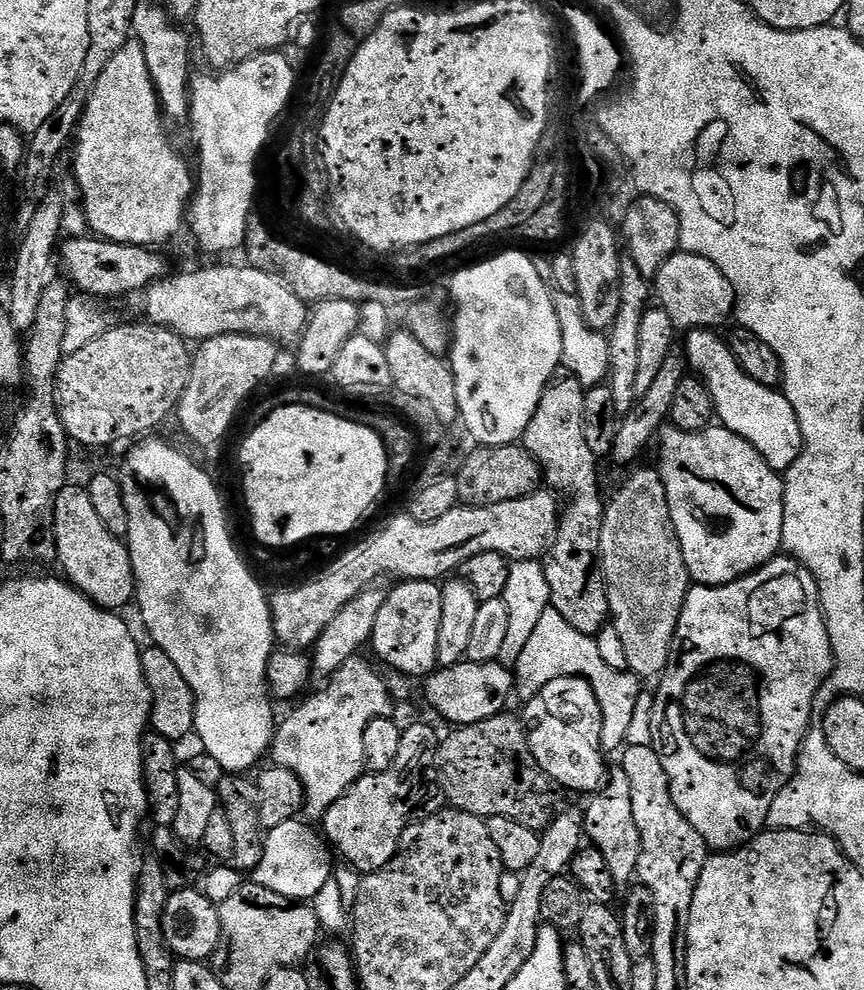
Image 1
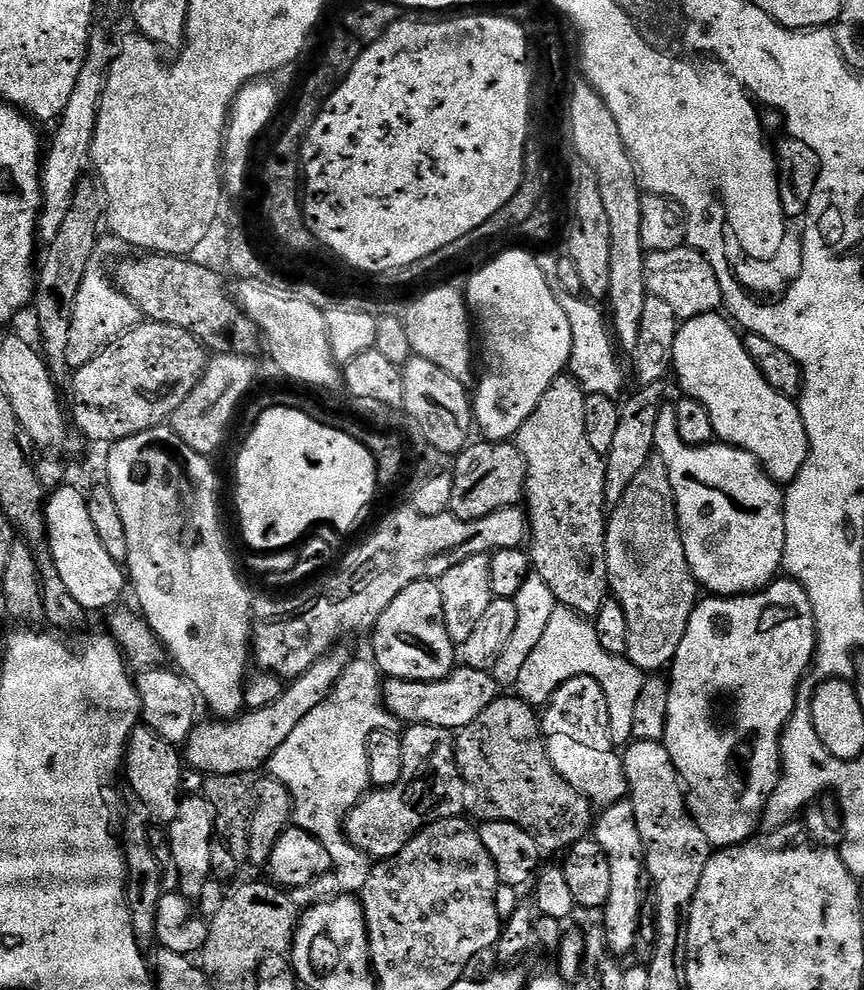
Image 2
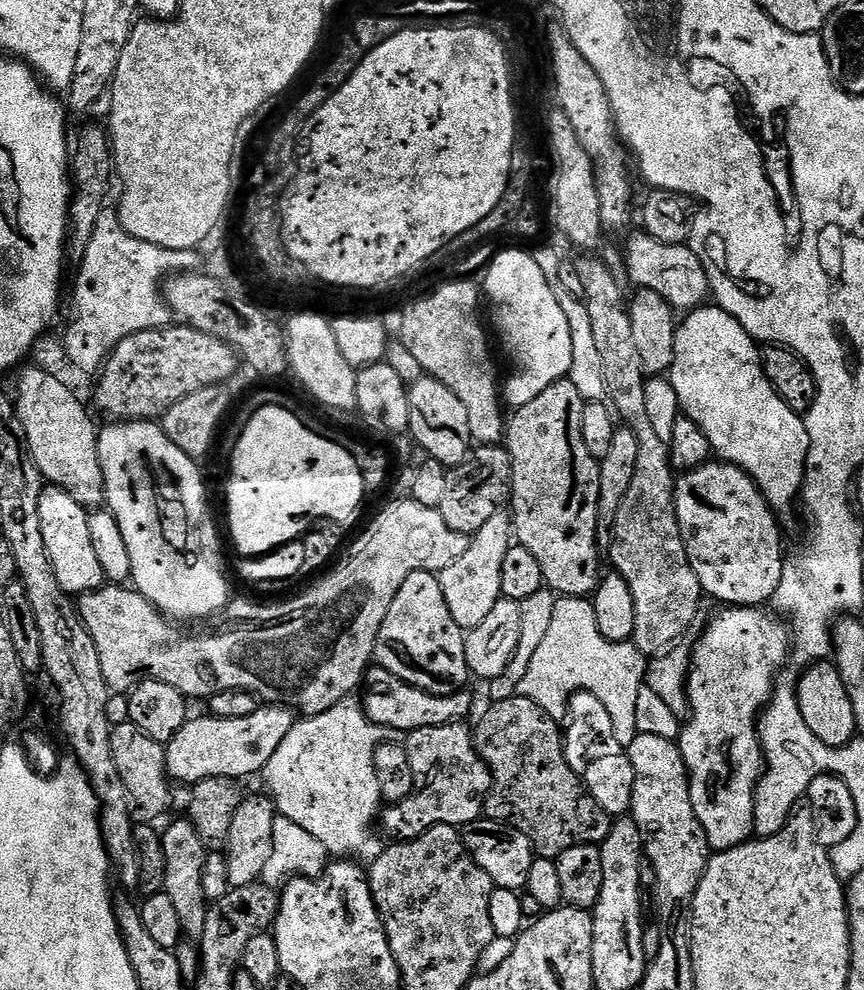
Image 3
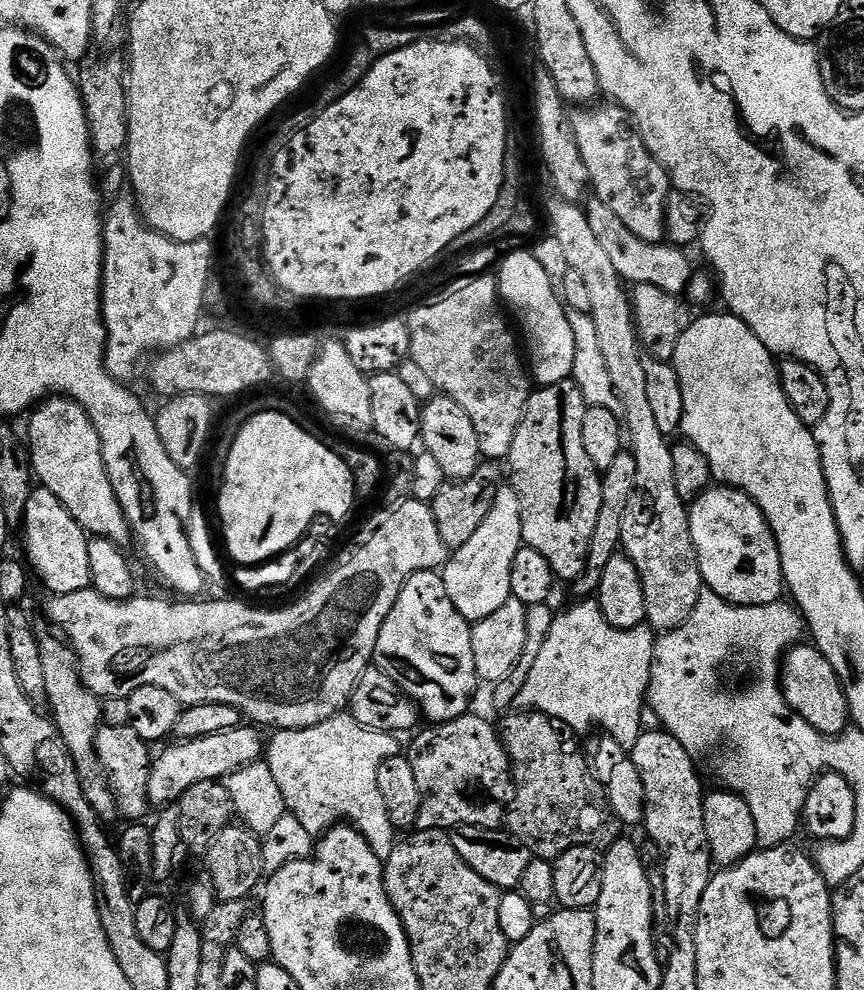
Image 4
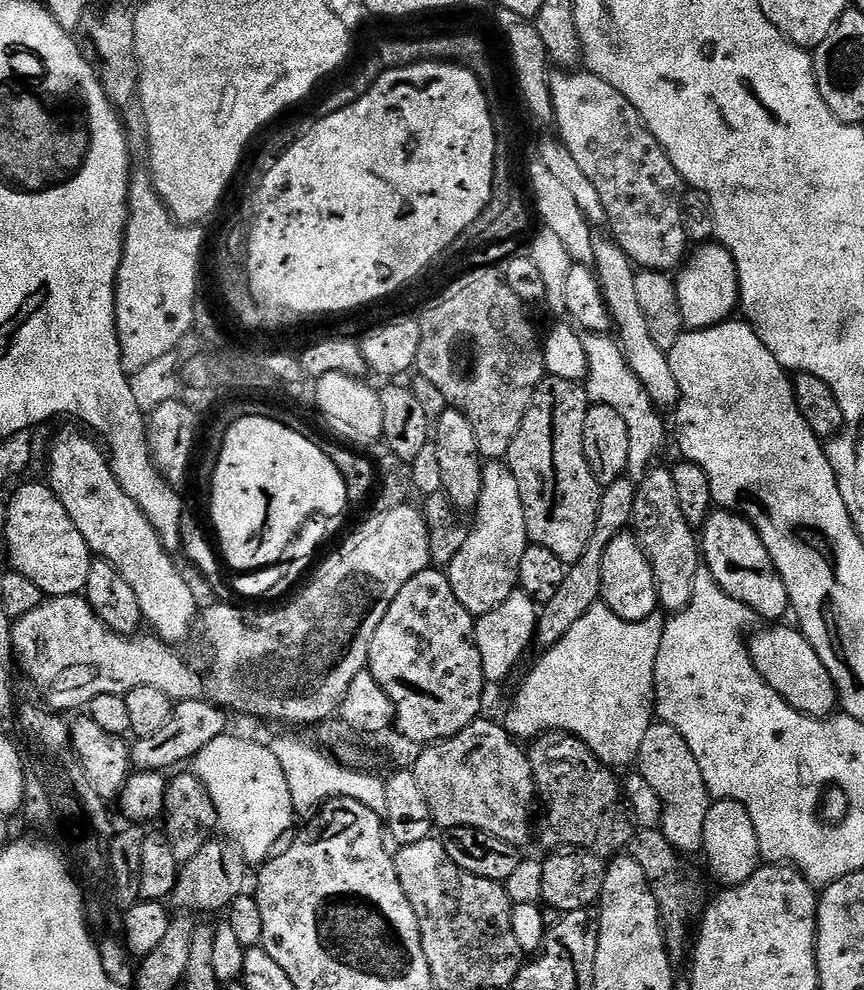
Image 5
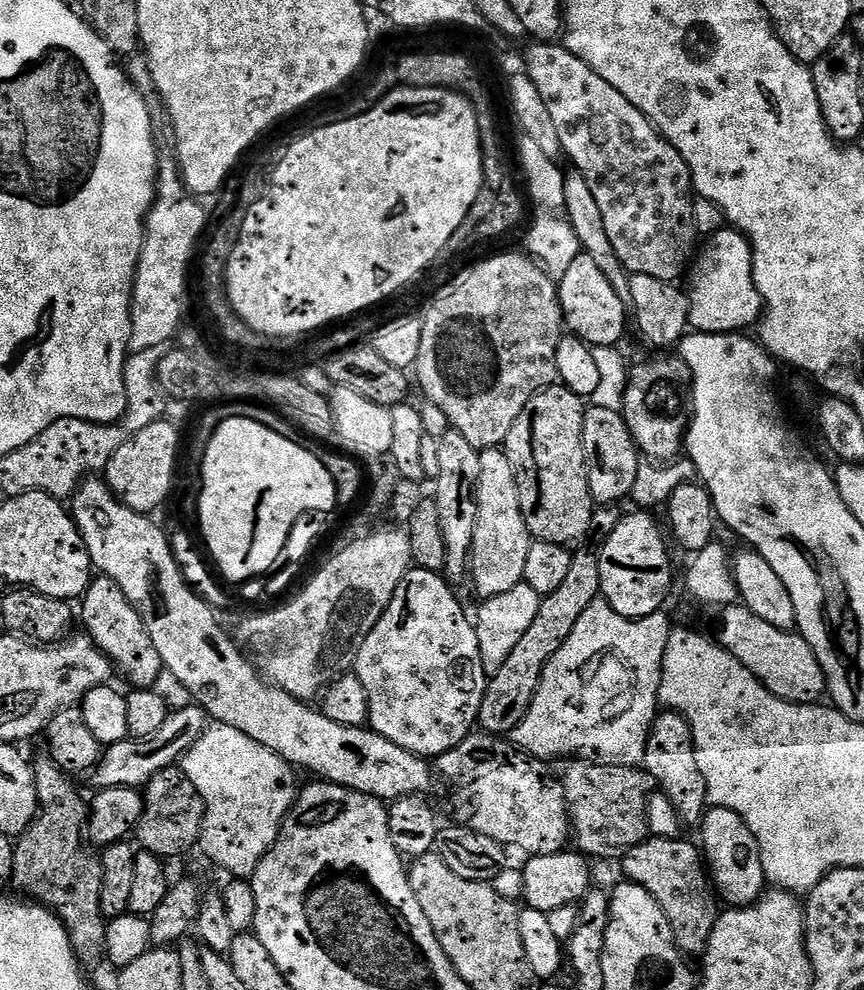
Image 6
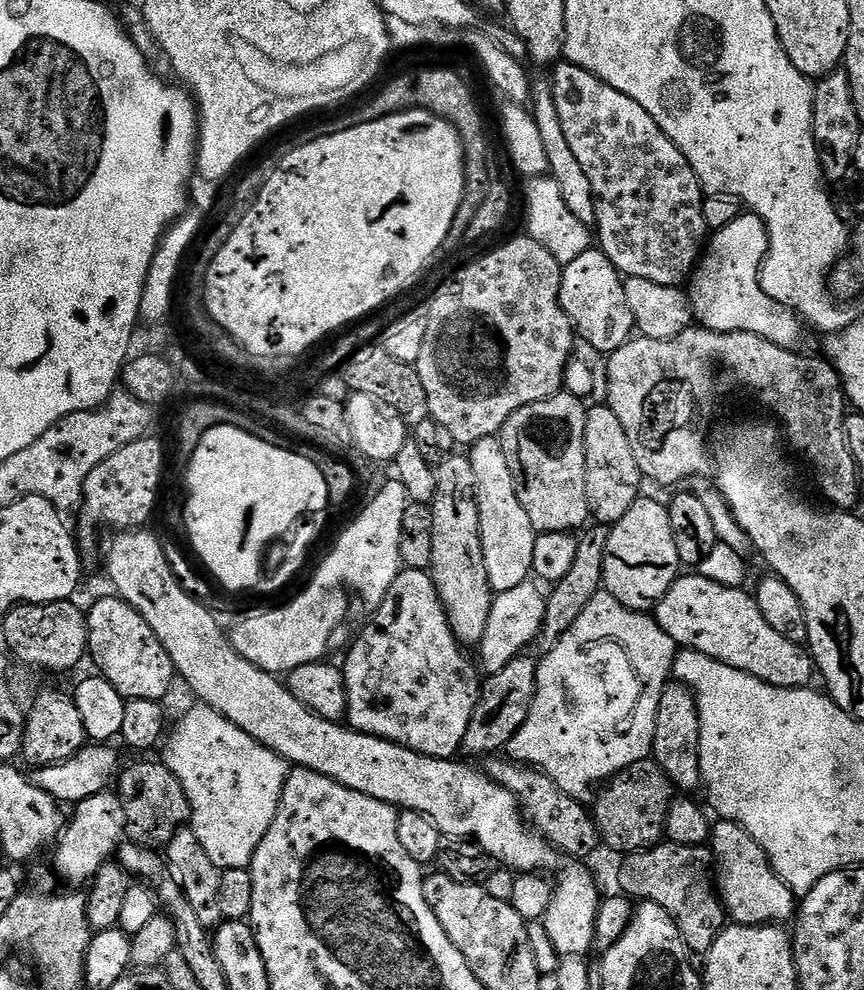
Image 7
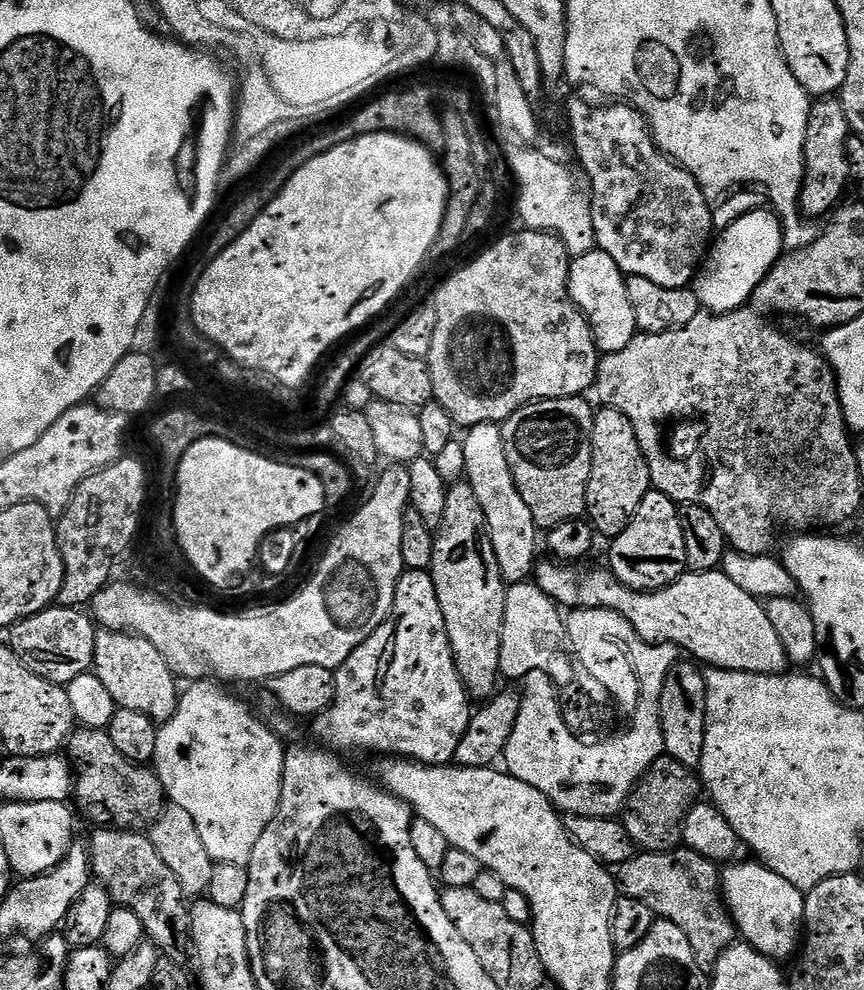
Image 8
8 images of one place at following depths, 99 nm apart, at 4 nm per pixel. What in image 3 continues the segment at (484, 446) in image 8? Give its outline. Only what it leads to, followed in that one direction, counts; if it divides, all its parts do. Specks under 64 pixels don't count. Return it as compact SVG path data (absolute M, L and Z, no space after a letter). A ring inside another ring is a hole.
M507 511L494 514L482 530L478 530L468 541L466 554L455 562L450 562L446 570L439 572L442 595L446 597L446 606L450 606L450 614L454 622L465 630L478 626L494 610L494 606L502 598L502 562L506 558L506 550L514 543L512 518Z

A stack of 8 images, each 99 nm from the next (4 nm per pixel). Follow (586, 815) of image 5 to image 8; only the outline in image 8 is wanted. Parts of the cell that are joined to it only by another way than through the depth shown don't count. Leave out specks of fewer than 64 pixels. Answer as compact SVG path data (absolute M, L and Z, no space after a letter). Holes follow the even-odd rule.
M661 756L628 795L628 802L622 813L626 834L630 834L637 849L645 852L670 852L679 849L686 814L701 796L702 781L699 775L693 769L674 762L669 756Z

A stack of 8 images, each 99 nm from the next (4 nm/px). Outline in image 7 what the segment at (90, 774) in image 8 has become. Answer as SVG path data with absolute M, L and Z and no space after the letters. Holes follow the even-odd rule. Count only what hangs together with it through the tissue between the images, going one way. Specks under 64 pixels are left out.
M162 762L132 764L127 768L128 765L118 776L118 795L128 819L127 839L142 848L163 849L172 835L189 823L192 807L186 798L186 790L182 790L182 782L178 782Z

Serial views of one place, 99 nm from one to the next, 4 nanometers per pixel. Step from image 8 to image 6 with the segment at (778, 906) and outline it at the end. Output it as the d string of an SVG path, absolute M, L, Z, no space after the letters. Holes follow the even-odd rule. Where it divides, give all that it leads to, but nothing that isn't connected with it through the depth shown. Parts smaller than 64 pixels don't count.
M709 807L698 825L698 831L698 844L702 849L715 895L723 903L725 900L725 905L734 908L745 908L747 904L760 899L766 891L766 881L762 858L758 854L758 842L754 834L750 834L750 826L746 826L746 822L742 822L742 818L734 814L734 810Z

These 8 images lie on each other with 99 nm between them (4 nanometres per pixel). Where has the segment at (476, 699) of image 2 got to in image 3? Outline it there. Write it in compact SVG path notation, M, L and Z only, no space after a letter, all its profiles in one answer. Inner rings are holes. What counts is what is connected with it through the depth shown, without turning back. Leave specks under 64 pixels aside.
M379 666L369 667L365 672L358 699L364 705L370 722L383 728L402 730L406 734L426 726L457 723L468 718L464 716L472 712L472 696L468 690L461 690L452 696L435 696L410 682L402 682L402 678Z

